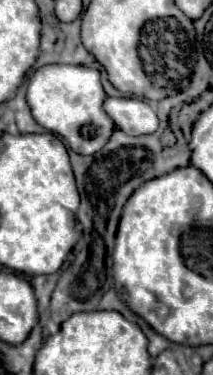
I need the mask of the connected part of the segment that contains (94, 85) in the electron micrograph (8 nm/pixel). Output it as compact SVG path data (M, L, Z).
M44 65L32 75L26 93L34 121L62 137L80 155L100 151L114 131L112 119L102 109L104 99L106 93L100 83L100 71L82 65Z

